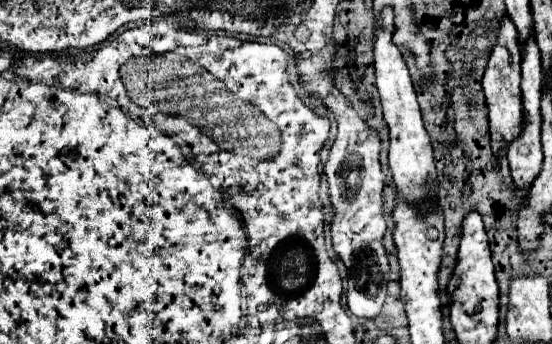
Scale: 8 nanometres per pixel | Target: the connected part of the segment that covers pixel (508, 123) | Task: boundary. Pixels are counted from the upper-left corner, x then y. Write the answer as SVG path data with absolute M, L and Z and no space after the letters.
M502 16L498 26L498 42L490 52L488 66L482 78L482 90L486 96L488 118L490 118L490 134L492 134L492 150L494 154L500 150L502 142L512 142L516 134L522 130L522 94L520 94L520 46L518 46L518 30L508 16Z

